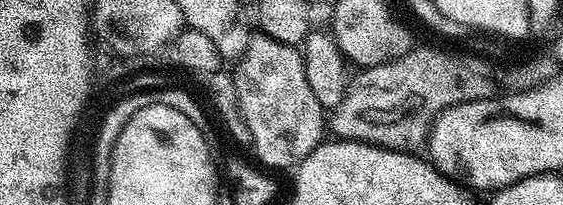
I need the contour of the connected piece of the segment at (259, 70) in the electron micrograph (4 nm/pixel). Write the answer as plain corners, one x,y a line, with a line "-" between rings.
259,32
252,37
237,67
239,74
234,75
234,80
239,110
251,133
251,146
258,161
264,167
272,166
267,167
272,171
298,167
325,138
325,108
313,96
313,88
309,88
302,53

